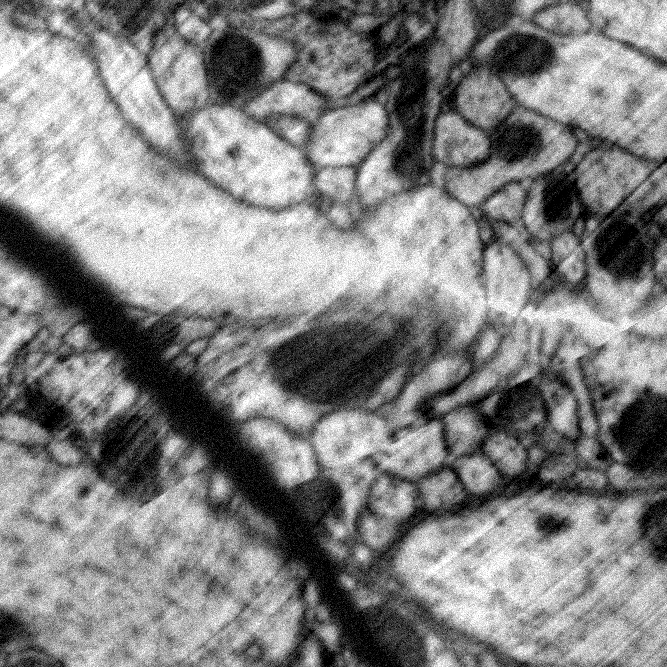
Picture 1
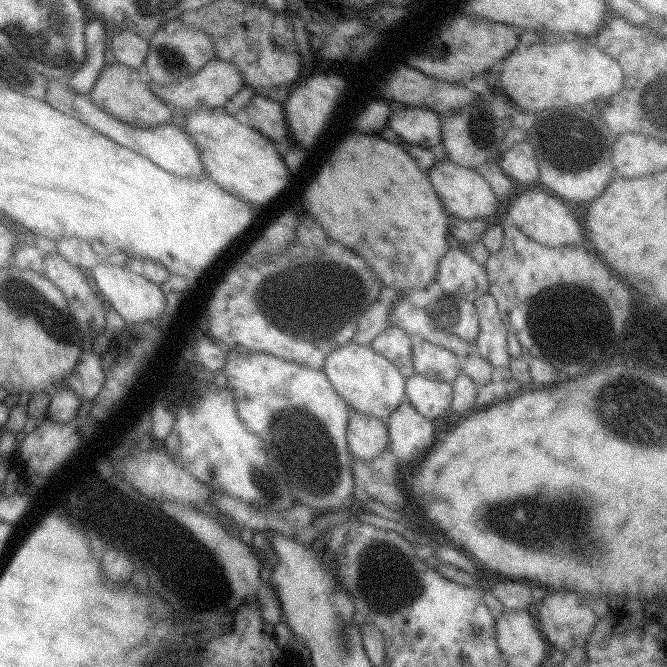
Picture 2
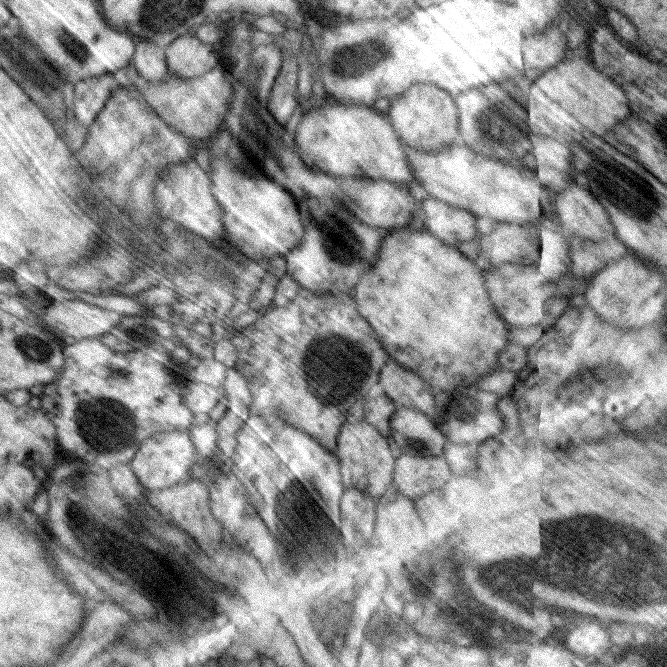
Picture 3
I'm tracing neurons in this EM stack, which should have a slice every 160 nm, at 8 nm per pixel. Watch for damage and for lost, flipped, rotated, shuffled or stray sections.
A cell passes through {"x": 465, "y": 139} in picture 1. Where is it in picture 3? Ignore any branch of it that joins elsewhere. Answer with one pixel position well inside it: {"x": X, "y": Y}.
{"x": 505, "y": 192}

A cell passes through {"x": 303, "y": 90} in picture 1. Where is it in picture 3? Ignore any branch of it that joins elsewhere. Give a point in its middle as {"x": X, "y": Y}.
{"x": 199, "y": 108}

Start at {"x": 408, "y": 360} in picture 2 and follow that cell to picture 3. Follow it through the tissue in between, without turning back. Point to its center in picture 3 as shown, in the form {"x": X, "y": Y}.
{"x": 378, "y": 410}

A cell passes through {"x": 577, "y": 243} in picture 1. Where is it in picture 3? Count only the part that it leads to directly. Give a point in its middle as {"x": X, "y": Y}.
{"x": 582, "y": 214}

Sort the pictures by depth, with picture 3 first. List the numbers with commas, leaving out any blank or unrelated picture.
3, 2, 1

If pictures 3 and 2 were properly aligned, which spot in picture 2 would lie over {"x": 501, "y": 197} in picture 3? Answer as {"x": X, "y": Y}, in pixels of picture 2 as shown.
{"x": 447, "y": 114}

